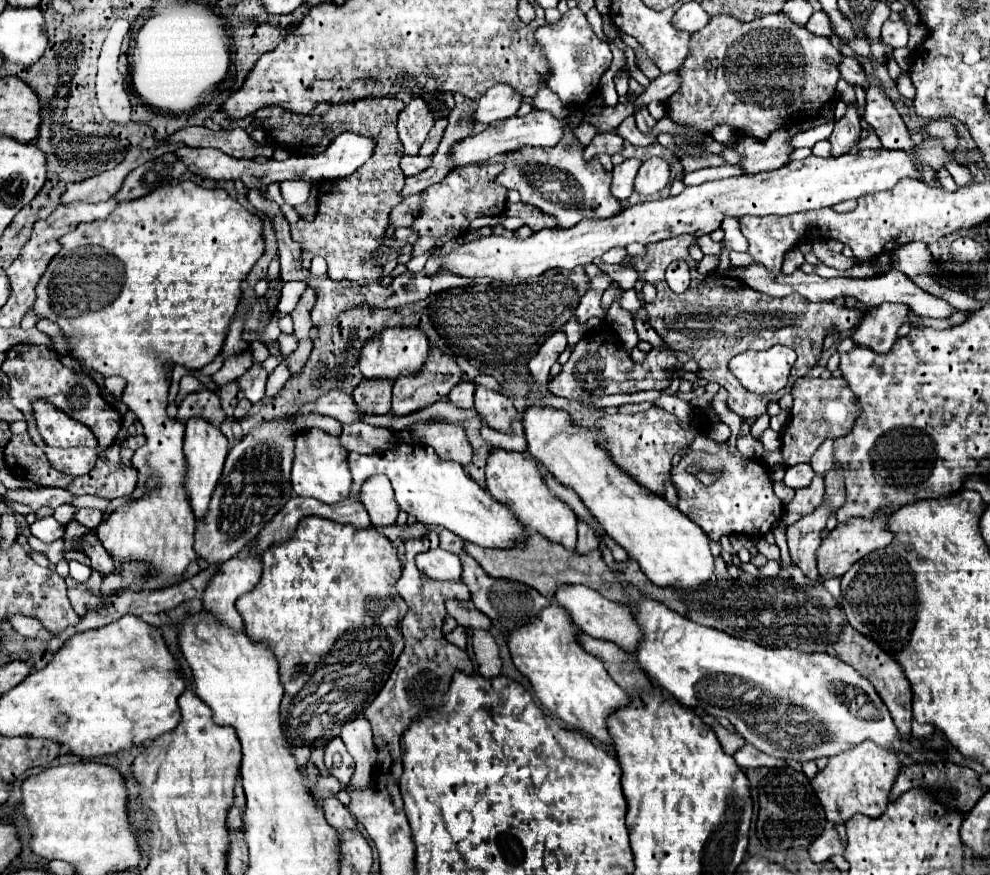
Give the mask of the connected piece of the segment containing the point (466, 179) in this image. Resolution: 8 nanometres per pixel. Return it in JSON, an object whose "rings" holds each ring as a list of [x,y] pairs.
{"rings":[[[468,164],[464,168],[452,170],[442,182],[428,186],[420,192],[422,210],[412,222],[412,230],[418,232],[418,242],[412,244],[412,256],[422,256],[432,248],[440,248],[448,242],[458,240],[472,220],[480,216],[498,216],[504,212],[506,188],[494,182],[494,176],[504,168],[504,164]]]}

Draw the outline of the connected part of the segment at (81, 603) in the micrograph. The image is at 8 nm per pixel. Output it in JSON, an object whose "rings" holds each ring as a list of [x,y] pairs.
{"rings":[[[82,584],[74,590],[68,590],[68,598],[70,598],[70,603],[74,606],[74,610],[82,616],[88,608],[96,608],[98,604],[102,604],[102,596],[92,596],[88,594],[86,588],[82,588]]]}

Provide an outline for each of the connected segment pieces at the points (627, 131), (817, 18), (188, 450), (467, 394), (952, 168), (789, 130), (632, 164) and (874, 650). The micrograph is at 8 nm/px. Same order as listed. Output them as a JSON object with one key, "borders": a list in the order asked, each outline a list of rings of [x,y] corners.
{"borders":[[[[628,116],[618,128],[616,128],[616,132],[624,138],[624,140],[628,140],[630,144],[634,144],[634,146],[648,146],[650,142],[654,142],[656,138],[654,136],[658,136],[658,134],[650,134],[650,136],[644,136],[638,128],[636,128],[636,122],[634,122],[634,116]]],[[[814,12],[812,18],[808,20],[806,28],[812,32],[812,34],[820,34],[820,36],[830,36],[832,30],[830,30],[830,20],[824,12]]],[[[192,418],[186,422],[186,436],[184,436],[184,456],[186,456],[186,476],[184,476],[184,490],[188,494],[188,502],[192,506],[194,516],[200,520],[208,514],[208,504],[212,498],[212,492],[218,484],[218,478],[224,468],[224,460],[228,454],[228,440],[224,434],[208,424],[202,418]]],[[[458,382],[450,394],[448,394],[448,400],[458,406],[458,408],[474,408],[472,404],[472,396],[474,396],[474,384],[472,382]]],[[[948,164],[948,168],[946,168],[950,174],[952,174],[952,178],[954,178],[954,182],[956,184],[968,184],[968,182],[972,182],[972,174],[966,170],[966,168],[962,168],[962,166],[958,166],[958,164]]],[[[822,116],[818,118],[810,118],[806,122],[800,122],[796,126],[784,126],[780,130],[776,130],[774,134],[770,134],[768,140],[756,140],[756,138],[740,138],[736,142],[736,152],[740,154],[740,162],[738,166],[742,168],[744,174],[760,174],[760,172],[768,172],[768,170],[776,170],[780,166],[784,166],[788,162],[788,156],[792,154],[792,146],[788,144],[790,136],[794,136],[796,132],[802,132],[810,126],[828,122]]],[[[628,158],[622,164],[614,166],[614,170],[612,170],[612,176],[614,176],[614,180],[612,180],[612,194],[618,200],[626,200],[634,192],[634,178],[636,178],[636,172],[638,172],[640,164],[642,164],[642,160]]],[[[844,622],[838,640],[828,646],[828,652],[834,652],[836,656],[840,656],[848,666],[852,666],[854,670],[858,670],[864,678],[868,678],[872,682],[872,686],[876,688],[876,692],[880,694],[882,702],[886,704],[886,708],[892,714],[892,720],[900,732],[900,736],[904,740],[910,740],[910,722],[912,722],[912,688],[908,678],[904,676],[902,666],[896,662],[894,656],[890,656],[888,652],[884,652],[884,648],[876,642],[872,642],[872,638],[860,634],[858,630],[854,630],[852,626],[848,626],[848,622]]]]}

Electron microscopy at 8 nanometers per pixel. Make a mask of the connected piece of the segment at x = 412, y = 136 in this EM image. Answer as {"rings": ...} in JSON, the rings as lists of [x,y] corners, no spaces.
{"rings":[[[412,98],[398,116],[398,134],[406,154],[418,154],[418,148],[426,140],[434,118],[422,98]]]}

